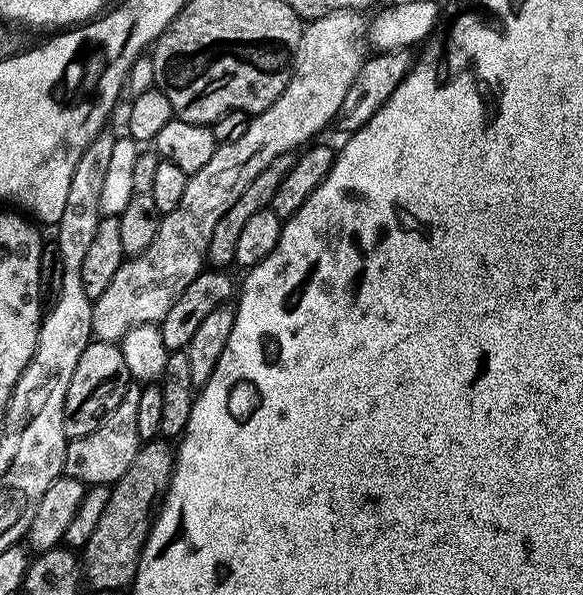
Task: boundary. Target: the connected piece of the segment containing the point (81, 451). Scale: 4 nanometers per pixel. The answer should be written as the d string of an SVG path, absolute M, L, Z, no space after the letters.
M132 384L124 392L120 404L100 420L100 424L88 436L71 438L66 443L66 455L64 456L64 474L65 477L75 478L91 486L110 486L124 472L128 472L128 464L136 460L136 452L143 440L140 432L136 432L136 411L140 405L140 396L142 395L142 386Z

